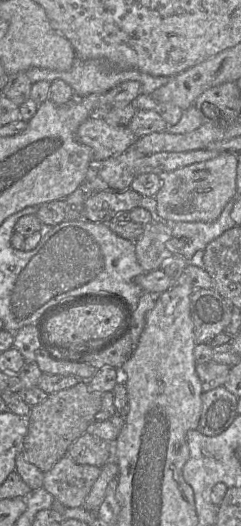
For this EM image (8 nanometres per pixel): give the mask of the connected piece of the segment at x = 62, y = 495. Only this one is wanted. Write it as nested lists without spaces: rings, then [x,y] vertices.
[[[66,454],[44,473],[42,487],[64,507],[81,507],[100,472],[101,468],[78,464]]]

